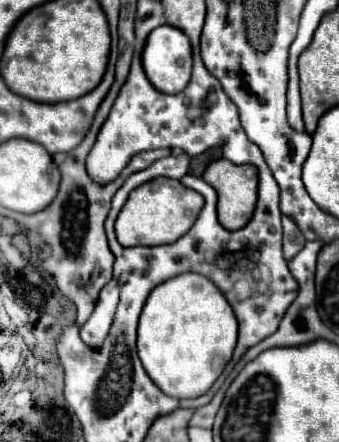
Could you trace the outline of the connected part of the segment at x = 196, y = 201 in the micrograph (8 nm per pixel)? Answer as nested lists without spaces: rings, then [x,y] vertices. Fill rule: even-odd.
[[[157,177],[129,193],[129,199],[119,211],[119,217],[115,221],[117,241],[123,247],[135,247],[135,245],[149,247],[149,245],[173,243],[191,229],[203,203],[205,201],[197,191],[183,187],[175,179]]]

